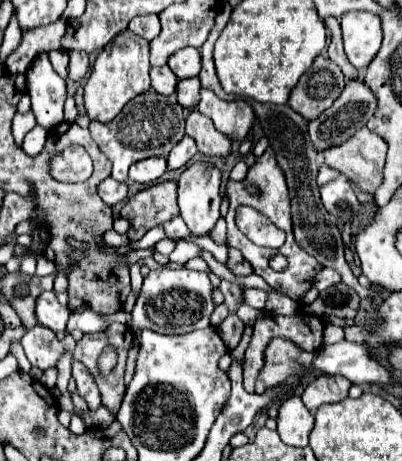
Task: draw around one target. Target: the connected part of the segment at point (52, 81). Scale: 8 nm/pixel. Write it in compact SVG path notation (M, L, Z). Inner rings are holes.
M39 52L25 72L27 92L31 96L37 124L53 128L63 122L63 104L67 98L65 80L53 70L47 52Z

